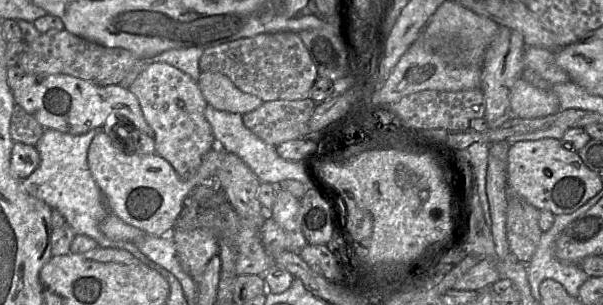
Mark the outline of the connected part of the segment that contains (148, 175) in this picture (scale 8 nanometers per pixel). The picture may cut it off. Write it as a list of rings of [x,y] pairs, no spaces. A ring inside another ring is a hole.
[[[101,130],[95,135],[88,149],[87,161],[90,172],[107,200],[108,208],[113,214],[125,223],[141,229],[155,237],[163,237],[167,231],[172,231],[177,224],[177,219],[183,209],[185,200],[198,186],[210,181],[215,181],[215,175],[221,160],[220,146],[214,146],[203,158],[196,173],[189,179],[182,179],[171,164],[158,155],[128,154],[120,150],[112,141],[110,135]]]

